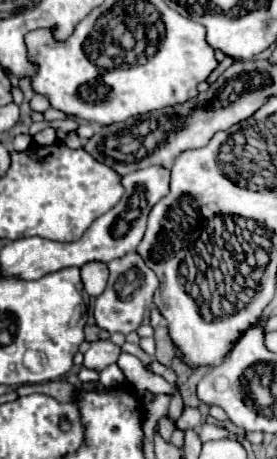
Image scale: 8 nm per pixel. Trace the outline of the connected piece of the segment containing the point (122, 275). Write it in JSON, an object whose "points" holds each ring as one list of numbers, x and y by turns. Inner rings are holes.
{"points":[[129,253,121,259,111,261,109,271,111,275,109,275,107,289,95,299,95,311,93,311,95,325,109,333,127,335,141,325,147,307,153,303,153,293,159,287,159,281,157,281,157,275,143,263,141,255,137,253],[123,291,127,291,127,295]]}

